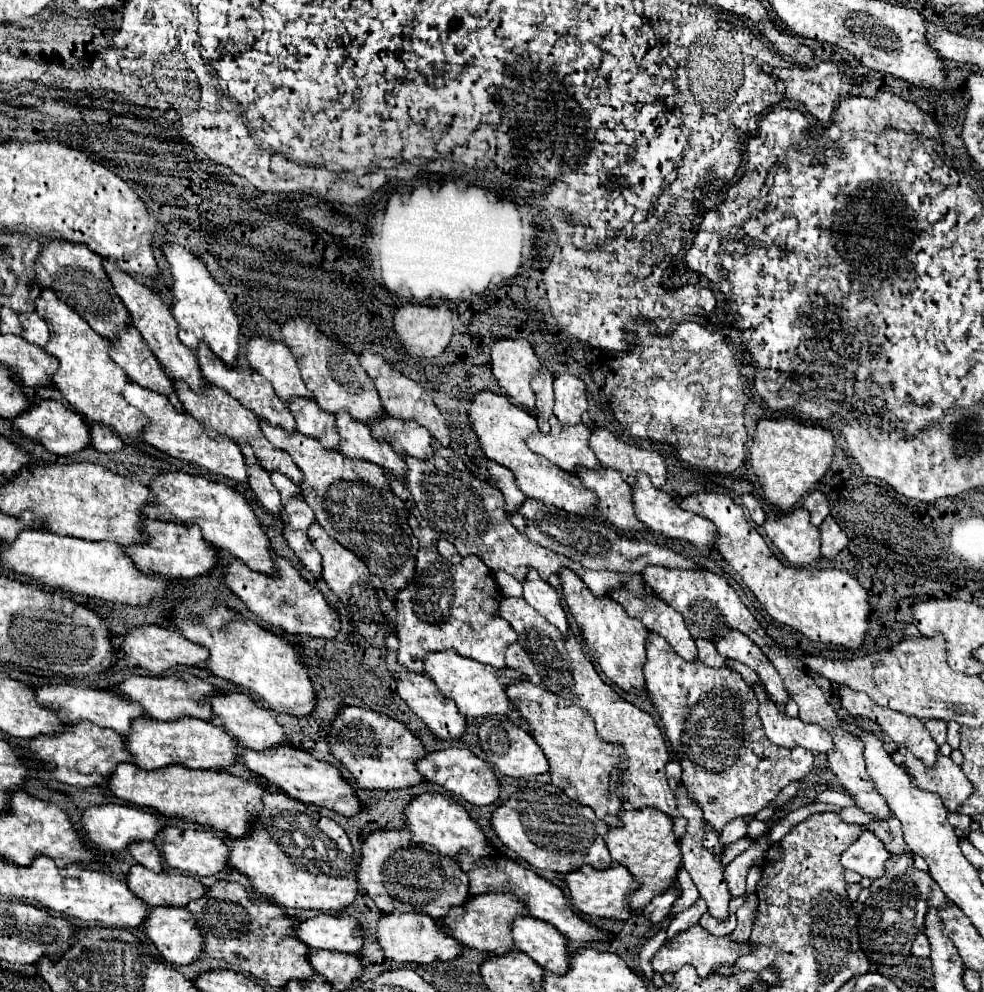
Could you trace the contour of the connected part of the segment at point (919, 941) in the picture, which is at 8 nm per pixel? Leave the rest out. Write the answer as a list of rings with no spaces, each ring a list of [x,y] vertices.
[[[924,934],[916,936],[916,940],[912,944],[912,954],[916,958],[928,958],[930,956],[930,942],[928,942],[928,938]]]

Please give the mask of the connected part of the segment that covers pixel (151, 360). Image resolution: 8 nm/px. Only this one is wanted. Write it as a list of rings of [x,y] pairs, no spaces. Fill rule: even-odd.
[[[130,326],[122,338],[116,342],[112,340],[112,360],[118,362],[118,366],[130,376],[132,382],[136,382],[142,388],[148,388],[152,392],[166,394],[176,410],[184,412],[182,402],[178,400],[176,392],[172,390],[170,376],[162,370],[156,356],[150,352],[148,344],[142,340],[142,334]]]

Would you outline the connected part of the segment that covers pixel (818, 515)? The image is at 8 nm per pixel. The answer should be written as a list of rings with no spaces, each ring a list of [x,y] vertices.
[[[814,490],[808,494],[808,498],[804,500],[804,508],[812,514],[812,524],[820,526],[824,522],[824,518],[830,514],[830,506],[826,496],[820,490]]]

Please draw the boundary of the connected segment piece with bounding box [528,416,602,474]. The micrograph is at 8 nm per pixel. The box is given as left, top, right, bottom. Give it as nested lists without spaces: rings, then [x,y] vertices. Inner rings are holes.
[[[556,416],[550,418],[550,426],[552,426],[552,434],[544,436],[544,434],[536,434],[534,438],[530,438],[528,446],[530,450],[534,450],[536,454],[544,456],[546,460],[558,464],[562,470],[568,470],[570,474],[576,474],[576,470],[580,466],[588,468],[588,470],[598,470],[602,464],[598,464],[596,456],[592,454],[590,446],[588,446],[588,438],[590,438],[590,428],[584,424],[560,424],[560,420]]]

